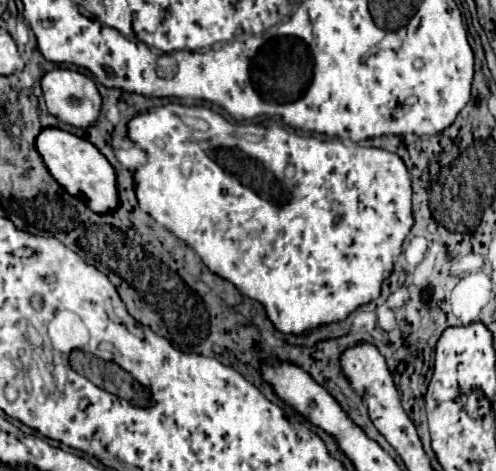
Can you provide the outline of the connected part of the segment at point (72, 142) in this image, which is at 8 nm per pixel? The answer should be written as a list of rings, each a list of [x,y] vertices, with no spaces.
[[[46,128],[40,132],[36,148],[50,174],[56,178],[56,182],[72,196],[84,198],[86,204],[92,208],[92,212],[112,212],[114,208],[118,208],[116,172],[112,164],[106,160],[106,156],[88,140],[64,132],[60,128]]]

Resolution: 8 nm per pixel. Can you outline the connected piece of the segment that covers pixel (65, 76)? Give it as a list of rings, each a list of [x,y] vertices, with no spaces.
[[[60,68],[52,70],[42,78],[42,92],[44,92],[48,112],[56,116],[58,120],[76,128],[88,128],[96,124],[100,116],[100,108],[102,108],[102,96],[96,84],[88,76],[76,70],[60,70]]]

